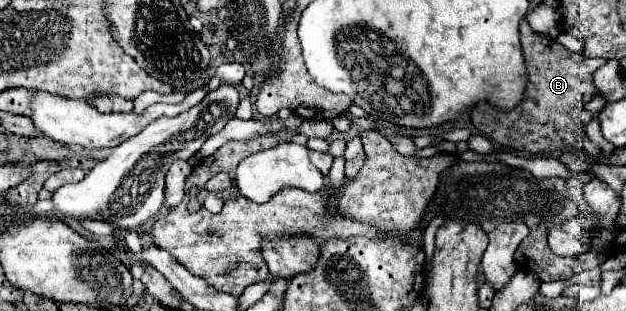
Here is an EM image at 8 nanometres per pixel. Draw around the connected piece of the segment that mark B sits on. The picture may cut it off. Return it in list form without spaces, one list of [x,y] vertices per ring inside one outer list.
[[[527,19],[521,21],[521,47],[523,47],[523,57],[529,71],[529,83],[527,83],[523,103],[509,113],[497,113],[487,105],[477,105],[471,111],[473,125],[483,135],[497,141],[499,145],[505,145],[529,155],[555,155],[561,151],[575,149],[583,157],[591,159],[579,147],[581,131],[585,131],[585,125],[577,117],[575,103],[585,103],[585,99],[589,99],[595,87],[593,73],[607,61],[601,57],[591,59],[585,55],[571,53],[555,39],[533,33]]]

